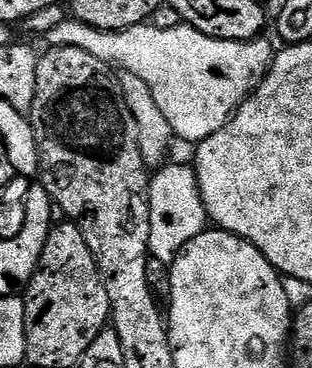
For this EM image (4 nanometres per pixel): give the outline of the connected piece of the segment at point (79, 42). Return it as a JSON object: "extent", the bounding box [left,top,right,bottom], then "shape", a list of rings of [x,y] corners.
{"extent":[44,18,276,146],"shape":[[[67,18],[64,22],[60,22],[60,26],[56,26],[56,30],[49,32],[44,40],[50,48],[88,50],[88,54],[100,57],[106,65],[119,64],[122,72],[131,72],[136,74],[136,78],[142,78],[148,90],[152,90],[152,98],[156,98],[156,106],[160,106],[160,114],[168,118],[168,126],[172,126],[175,137],[179,141],[187,140],[191,146],[201,144],[228,123],[235,110],[266,77],[266,72],[276,55],[275,49],[270,49],[266,38],[217,40],[205,36],[203,32],[191,28],[185,22],[172,30],[160,30],[155,28],[153,23],[147,22],[132,26],[123,32],[101,32],[92,26],[84,26],[84,22]]]}

